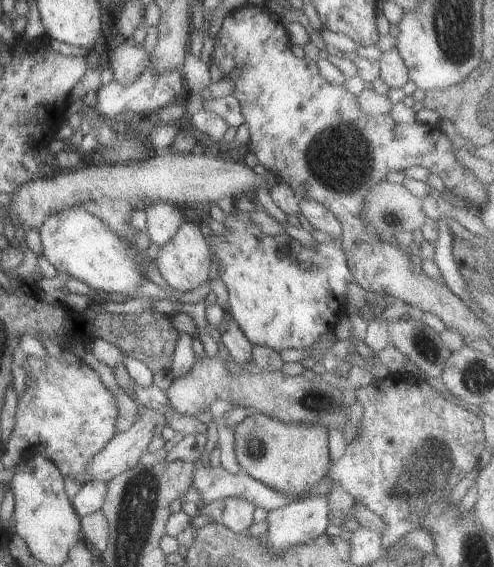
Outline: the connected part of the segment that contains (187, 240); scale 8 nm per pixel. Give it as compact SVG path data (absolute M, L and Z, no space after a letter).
M183 222L173 237L158 247L152 264L157 267L163 281L167 283L170 289L189 291L208 280L209 256L208 243L201 235L201 230L189 222Z

